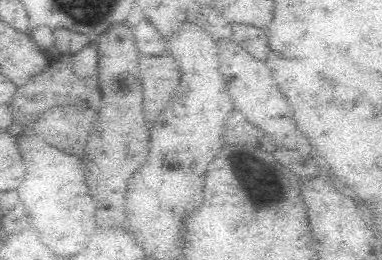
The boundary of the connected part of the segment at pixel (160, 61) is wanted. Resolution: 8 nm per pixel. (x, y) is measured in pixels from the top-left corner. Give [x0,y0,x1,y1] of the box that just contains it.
[139,51,179,119]

